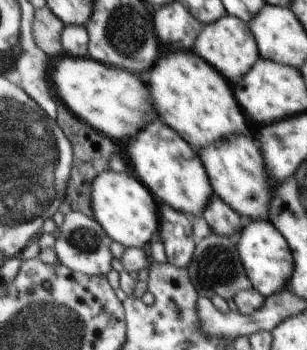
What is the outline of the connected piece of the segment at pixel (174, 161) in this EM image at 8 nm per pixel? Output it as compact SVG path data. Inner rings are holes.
M156 117L146 127L142 127L132 139L126 141L126 153L130 157L134 176L152 193L158 203L168 204L187 215L202 217L215 190L202 159L196 150L184 141L174 130Z

